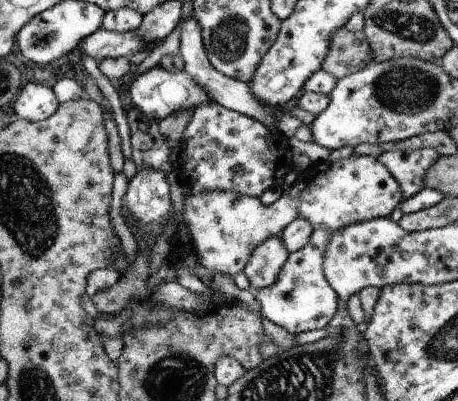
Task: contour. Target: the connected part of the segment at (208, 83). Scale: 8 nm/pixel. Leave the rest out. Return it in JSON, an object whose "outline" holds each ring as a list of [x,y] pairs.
{"outline":[[[189,16],[189,18],[183,20],[183,24],[181,24],[179,54],[185,65],[183,71],[184,76],[195,80],[195,82],[203,88],[203,92],[207,92],[207,94],[211,96],[212,101],[219,103],[229,110],[237,111],[239,114],[255,118],[255,120],[259,120],[261,124],[265,124],[267,128],[273,131],[277,130],[275,125],[278,120],[275,120],[273,112],[268,107],[263,106],[263,104],[255,98],[255,94],[251,92],[251,88],[249,88],[249,84],[247,84],[246,81],[240,78],[228,77],[213,68],[201,38],[201,25],[194,16]]]}

